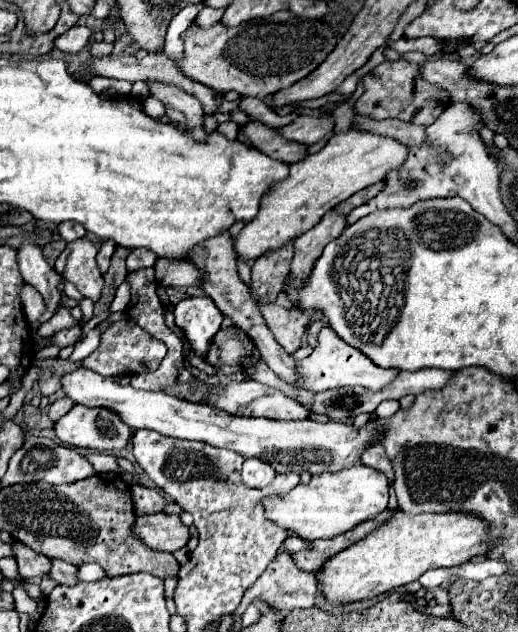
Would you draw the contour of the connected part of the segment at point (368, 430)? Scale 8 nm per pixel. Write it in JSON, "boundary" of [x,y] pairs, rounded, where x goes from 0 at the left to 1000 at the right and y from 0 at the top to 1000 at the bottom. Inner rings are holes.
{"boundary":[[[170,582],[143,585],[120,598],[120,614],[131,630],[162,642],[201,642],[224,649],[224,655],[247,668],[255,680],[286,677],[317,690],[340,690],[355,696],[402,699],[417,709],[436,709],[459,715],[471,725],[502,725],[521,734],[533,747],[575,747],[595,744],[602,753],[622,747],[653,747],[683,737],[695,728],[695,715],[722,703],[722,671],[707,671],[687,680],[676,671],[656,668],[606,668],[591,665],[517,665],[517,661],[471,661],[448,658],[402,639],[375,639],[363,633],[344,633],[340,627],[317,620],[270,620],[255,611],[228,611],[220,598],[201,598]]]}

